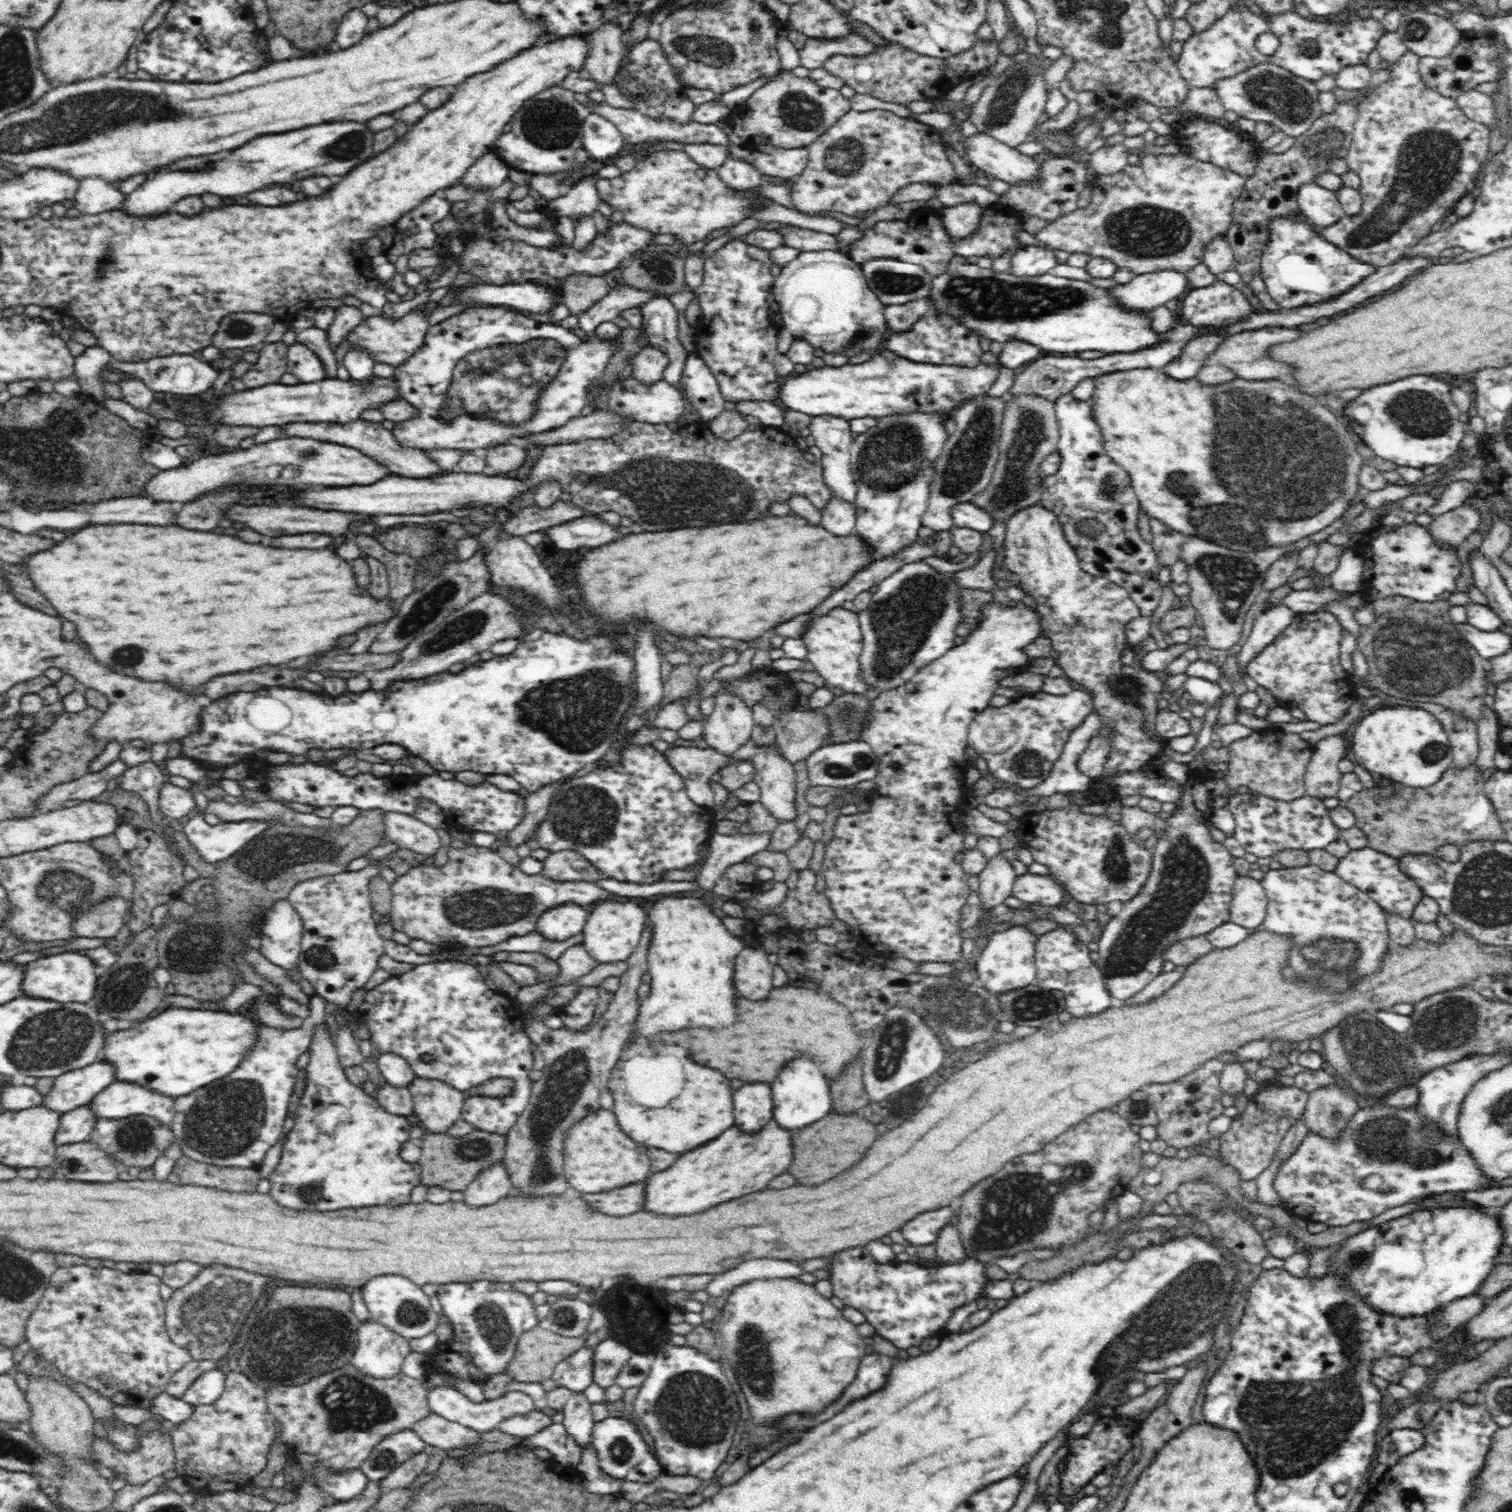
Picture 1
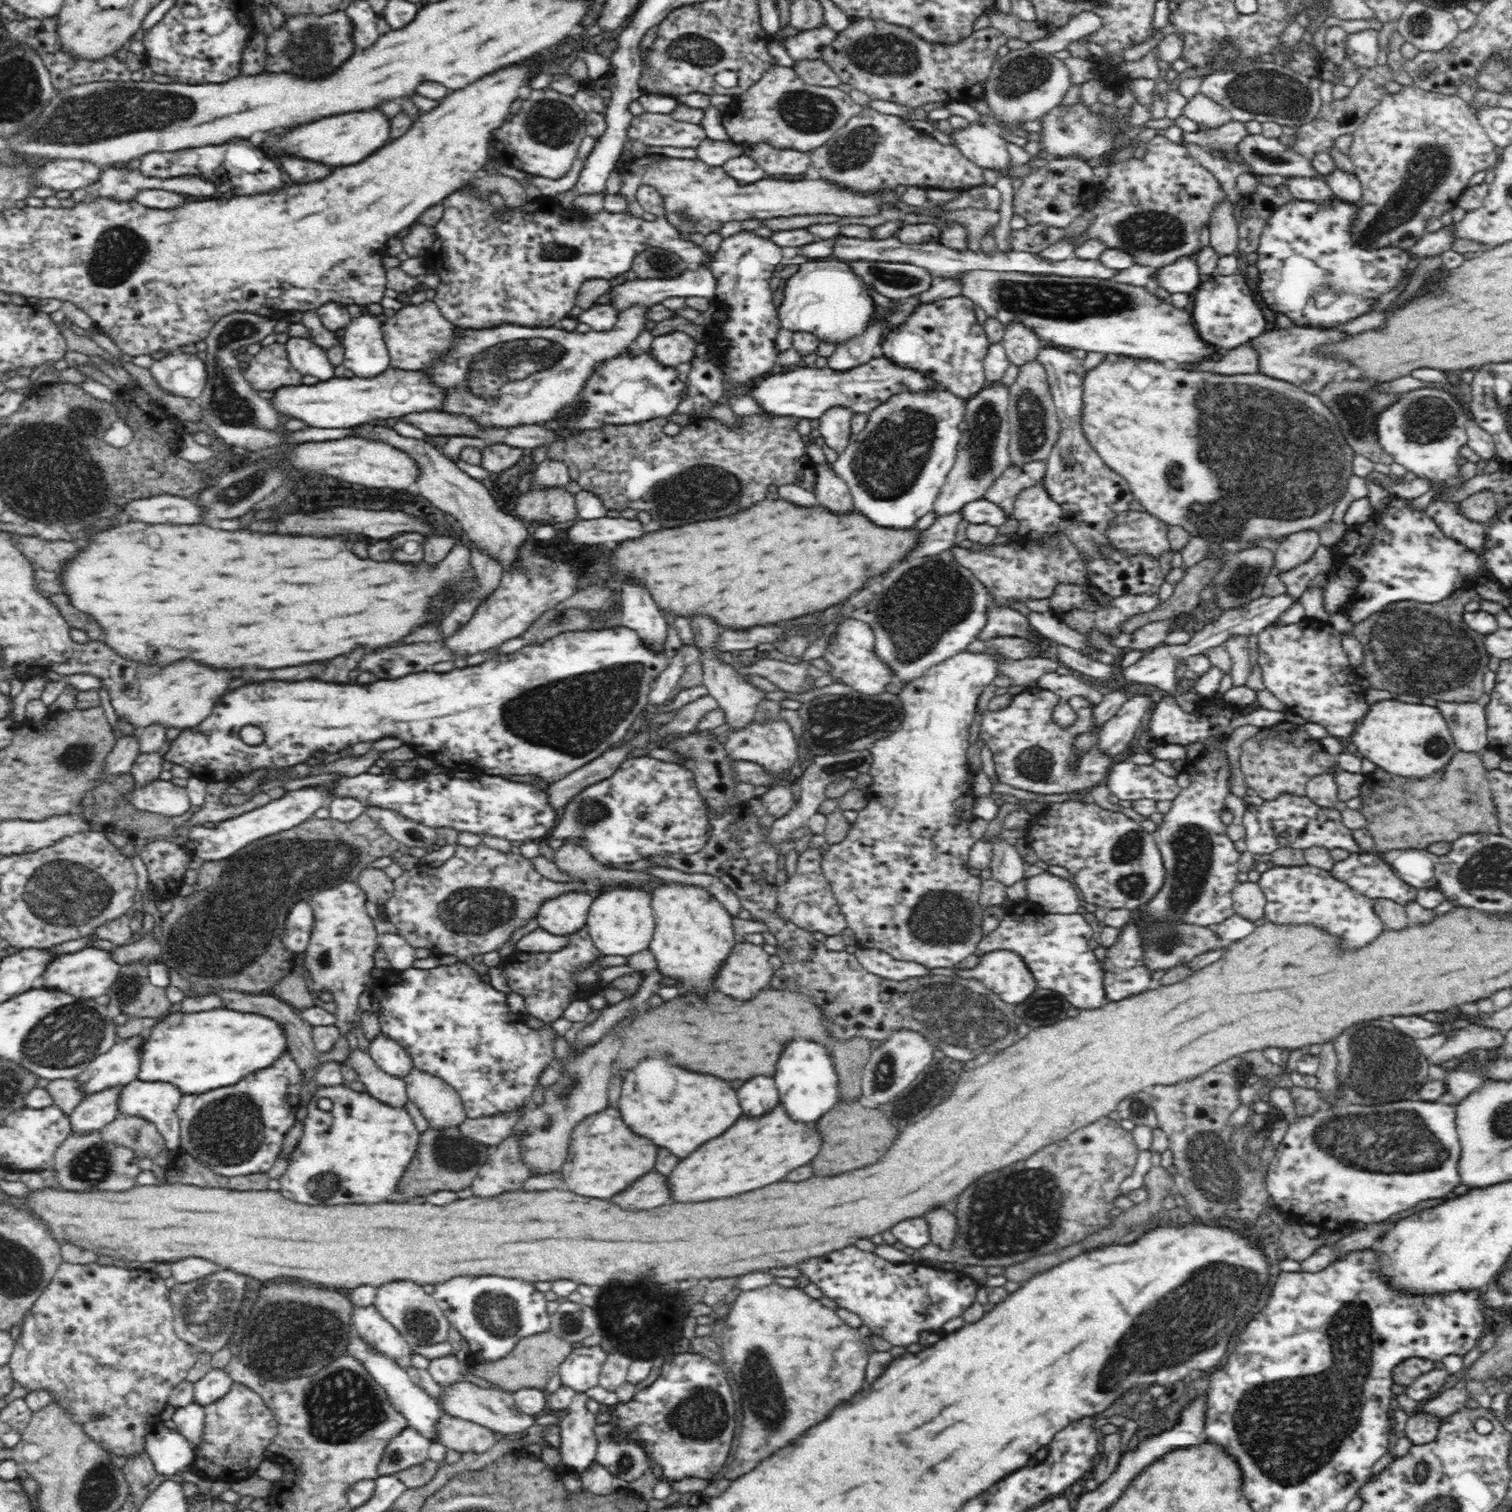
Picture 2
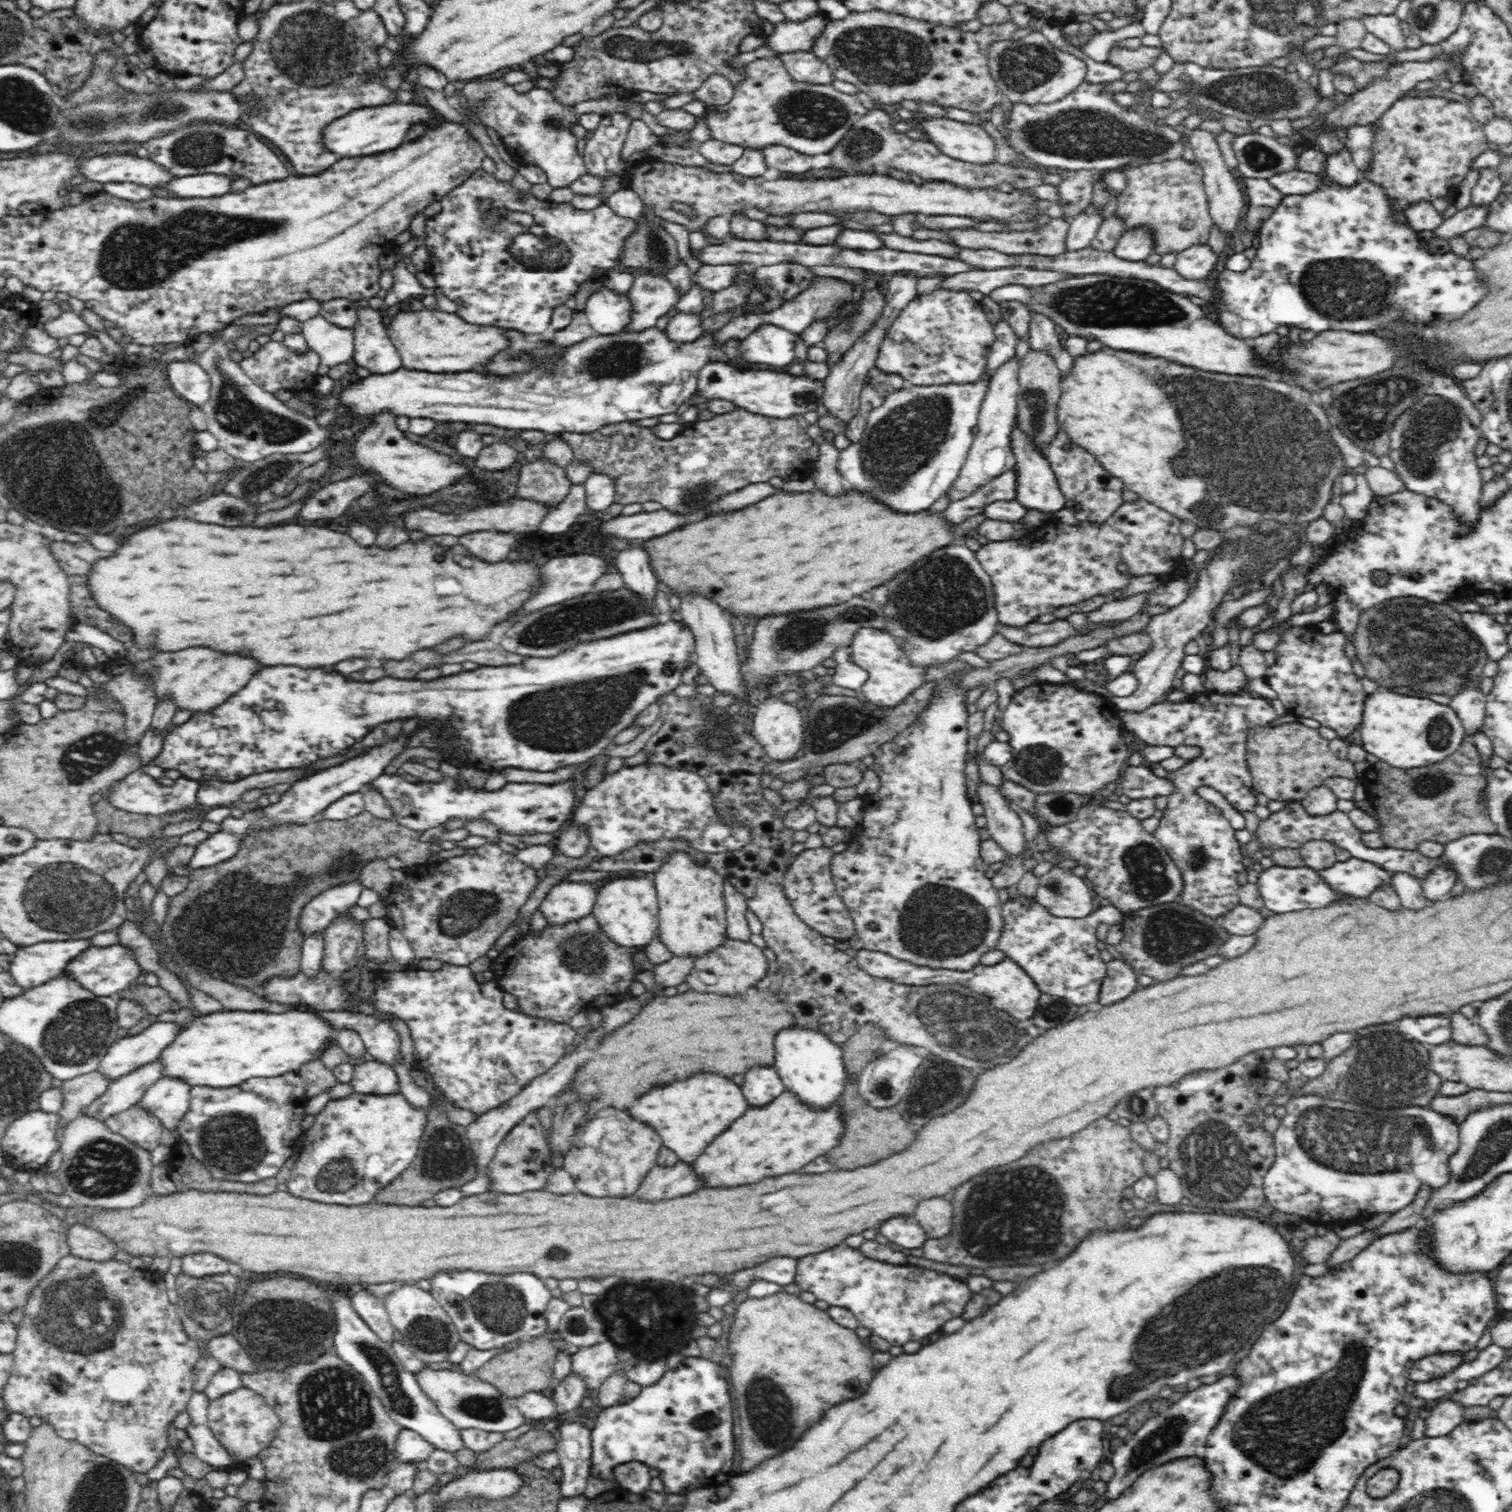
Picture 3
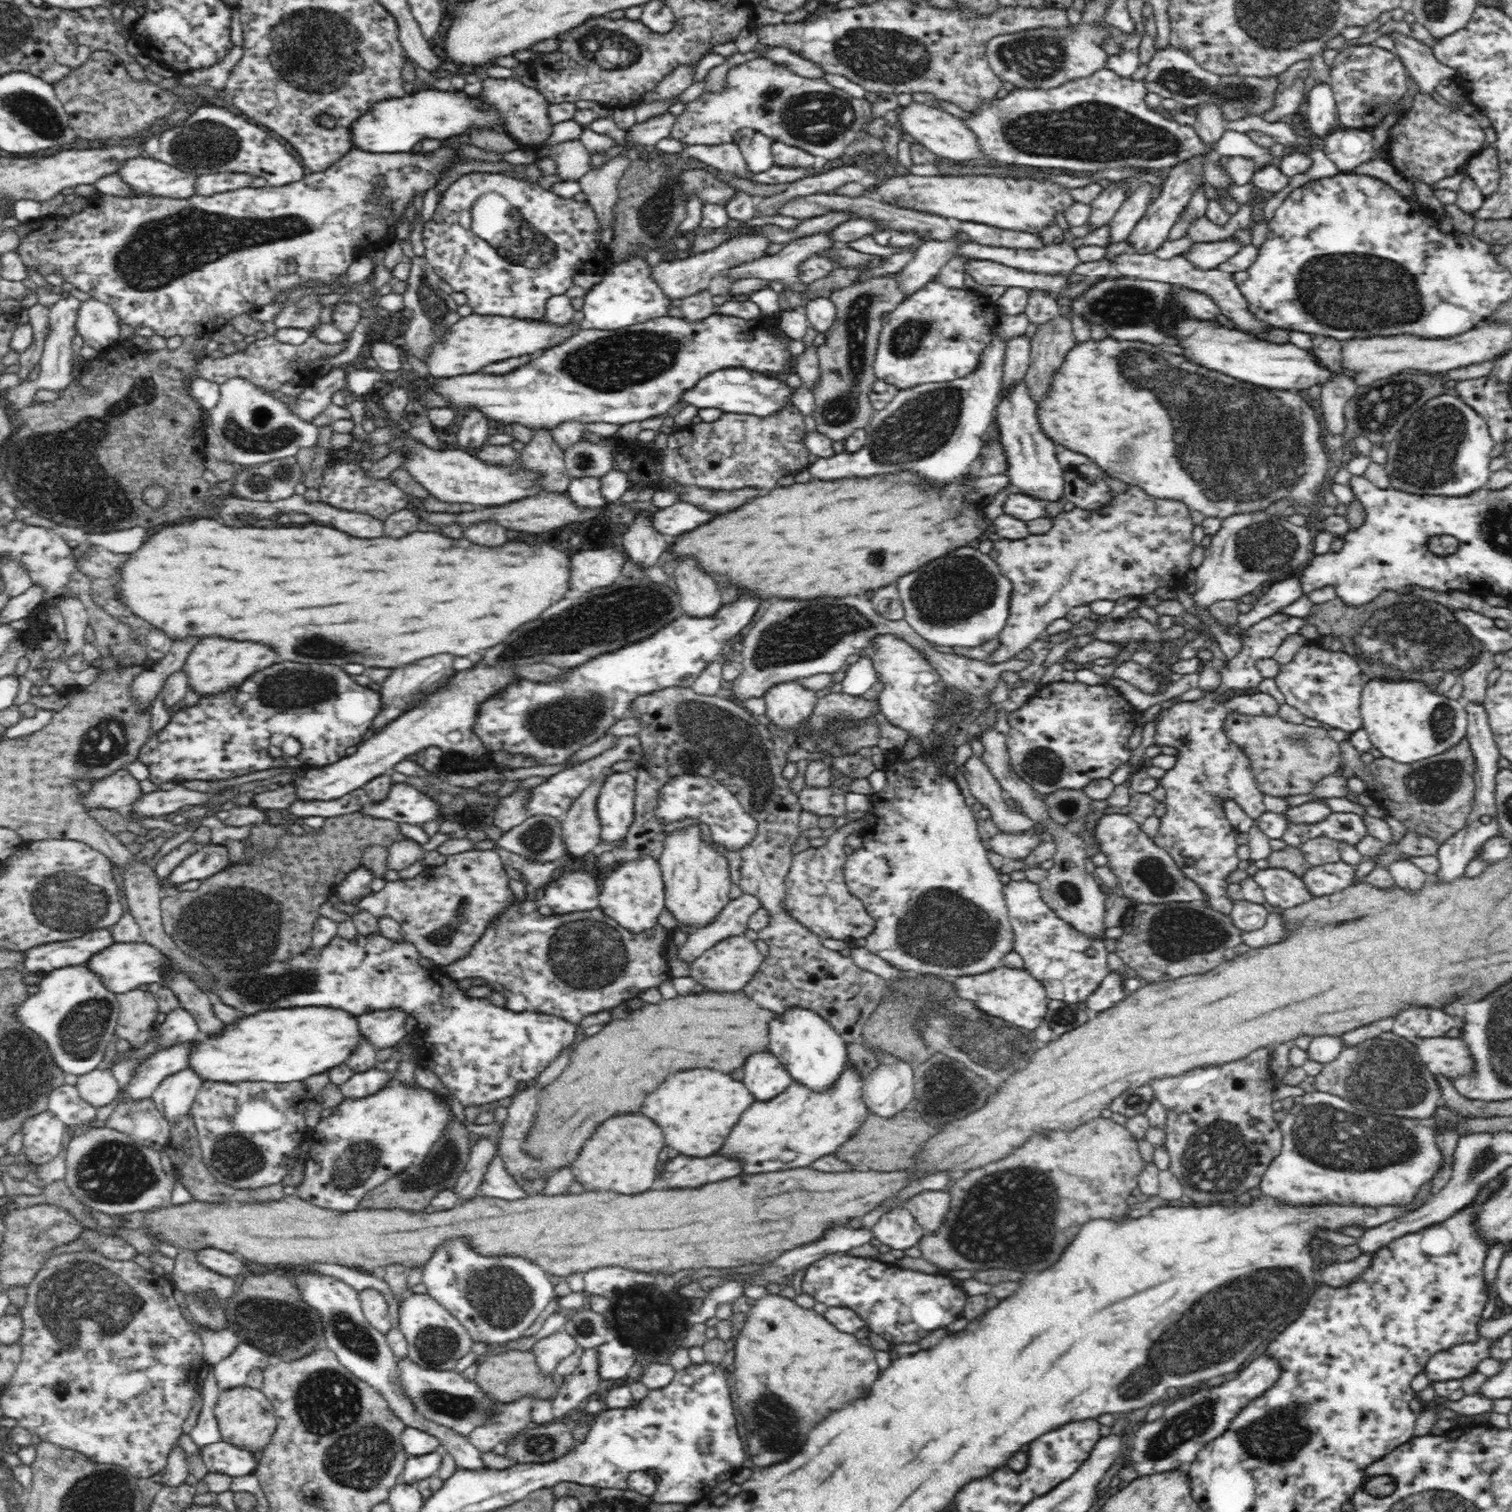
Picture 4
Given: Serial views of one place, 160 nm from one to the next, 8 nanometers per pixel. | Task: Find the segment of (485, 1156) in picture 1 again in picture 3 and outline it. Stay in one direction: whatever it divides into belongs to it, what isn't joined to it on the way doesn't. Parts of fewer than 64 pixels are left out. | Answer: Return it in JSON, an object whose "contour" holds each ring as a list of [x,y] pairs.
{"contour":[[[432,1104],[428,1112],[425,1134],[418,1146],[418,1162],[404,1170],[392,1184],[388,1184],[374,1200],[380,1204],[406,1204],[416,1206],[424,1200],[432,1200],[432,1196],[444,1188],[458,1188],[476,1178],[478,1172],[470,1141],[466,1136],[466,1127],[448,1121]]]}

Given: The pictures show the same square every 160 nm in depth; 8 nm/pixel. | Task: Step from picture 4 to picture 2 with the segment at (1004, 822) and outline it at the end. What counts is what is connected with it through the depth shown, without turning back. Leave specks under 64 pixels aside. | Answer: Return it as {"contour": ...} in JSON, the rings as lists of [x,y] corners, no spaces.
{"contour":[[[996,839],[993,842],[993,856],[988,870],[992,879],[1002,885],[1012,886],[1024,879],[1023,858],[1010,840]]]}

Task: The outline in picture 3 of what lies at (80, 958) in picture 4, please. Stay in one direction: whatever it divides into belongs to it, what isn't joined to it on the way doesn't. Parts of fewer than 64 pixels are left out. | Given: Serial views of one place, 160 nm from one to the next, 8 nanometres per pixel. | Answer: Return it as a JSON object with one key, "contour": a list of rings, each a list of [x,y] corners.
{"contour":[[[88,939],[39,942],[19,947],[7,969],[14,983],[25,991],[64,976],[66,966],[89,947]]]}

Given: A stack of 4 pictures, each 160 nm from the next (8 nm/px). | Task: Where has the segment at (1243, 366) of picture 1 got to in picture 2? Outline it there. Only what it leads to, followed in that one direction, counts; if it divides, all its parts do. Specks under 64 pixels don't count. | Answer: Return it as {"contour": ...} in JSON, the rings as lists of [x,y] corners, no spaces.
{"contour":[[[1290,326],[1290,328],[1270,329],[1270,332],[1262,334],[1262,338],[1249,340],[1248,344],[1252,342],[1252,346],[1258,352],[1256,357],[1258,357],[1258,368],[1260,370],[1256,370],[1256,372],[1263,374],[1263,376],[1272,376],[1279,381],[1291,382],[1292,385],[1300,386],[1306,392],[1314,394],[1324,384],[1328,384],[1336,372],[1350,370],[1350,366],[1346,362],[1336,362],[1336,360],[1320,358],[1314,354],[1316,346],[1324,346],[1328,342],[1342,340],[1344,336],[1346,334],[1338,332],[1338,330],[1310,330],[1310,328]]]}

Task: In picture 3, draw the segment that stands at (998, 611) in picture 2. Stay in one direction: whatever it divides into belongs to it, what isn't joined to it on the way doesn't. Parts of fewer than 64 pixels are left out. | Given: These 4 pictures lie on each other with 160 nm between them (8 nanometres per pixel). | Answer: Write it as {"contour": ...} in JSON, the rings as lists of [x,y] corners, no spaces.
{"contour":[[[1058,619],[1050,624],[1034,622],[1025,626],[1010,626],[999,623],[996,626],[996,633],[1000,633],[1006,639],[1024,647],[1038,648],[1054,646],[1054,644],[1062,642],[1064,638],[1084,634],[1086,631],[1078,633],[1066,619]]]}

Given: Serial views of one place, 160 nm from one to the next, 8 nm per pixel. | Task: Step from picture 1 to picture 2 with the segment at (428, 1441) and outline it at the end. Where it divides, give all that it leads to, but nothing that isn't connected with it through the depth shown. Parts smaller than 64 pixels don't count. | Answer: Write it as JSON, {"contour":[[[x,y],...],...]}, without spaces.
{"contour":[[[444,1412],[438,1418],[435,1428],[435,1438],[432,1444],[442,1444],[447,1450],[458,1453],[482,1453],[489,1450],[497,1442],[498,1437],[485,1426],[452,1417]]]}

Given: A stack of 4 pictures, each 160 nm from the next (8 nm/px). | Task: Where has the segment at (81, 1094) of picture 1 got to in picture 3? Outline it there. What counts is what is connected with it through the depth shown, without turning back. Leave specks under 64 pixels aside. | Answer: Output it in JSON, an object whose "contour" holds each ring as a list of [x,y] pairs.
{"contour":[[[156,1022],[135,1036],[120,1037],[102,1057],[96,1071],[112,1082],[138,1067],[156,1061],[164,1046],[179,1034],[180,1024]]]}

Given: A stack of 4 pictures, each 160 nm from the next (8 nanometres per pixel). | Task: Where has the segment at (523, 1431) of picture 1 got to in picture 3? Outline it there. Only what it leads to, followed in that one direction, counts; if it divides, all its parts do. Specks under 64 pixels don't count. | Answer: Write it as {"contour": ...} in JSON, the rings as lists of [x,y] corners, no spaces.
{"contour":[[[426,1366],[422,1372],[415,1374],[415,1380],[426,1397],[458,1430],[479,1429],[500,1436],[525,1423],[526,1418],[517,1405],[512,1405],[508,1397],[503,1396],[494,1385],[473,1374],[462,1375],[449,1369],[431,1370]]]}

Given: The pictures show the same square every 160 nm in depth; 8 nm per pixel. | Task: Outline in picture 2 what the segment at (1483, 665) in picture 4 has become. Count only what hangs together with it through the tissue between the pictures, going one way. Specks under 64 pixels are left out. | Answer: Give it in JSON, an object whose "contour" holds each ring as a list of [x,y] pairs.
{"contour":[[[1437,701],[1458,752],[1480,753],[1488,746],[1488,723],[1485,709],[1476,702]]]}

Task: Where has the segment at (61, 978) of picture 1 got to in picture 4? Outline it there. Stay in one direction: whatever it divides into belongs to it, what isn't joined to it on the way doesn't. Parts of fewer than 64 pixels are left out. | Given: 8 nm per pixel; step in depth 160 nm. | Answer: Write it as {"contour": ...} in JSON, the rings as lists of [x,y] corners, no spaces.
{"contour":[[[146,941],[131,943],[112,943],[108,948],[94,954],[91,960],[84,964],[98,974],[103,982],[103,986],[114,994],[128,993],[138,989],[142,985],[163,982],[166,974],[166,964],[170,964],[157,950],[156,947],[150,945]]]}

